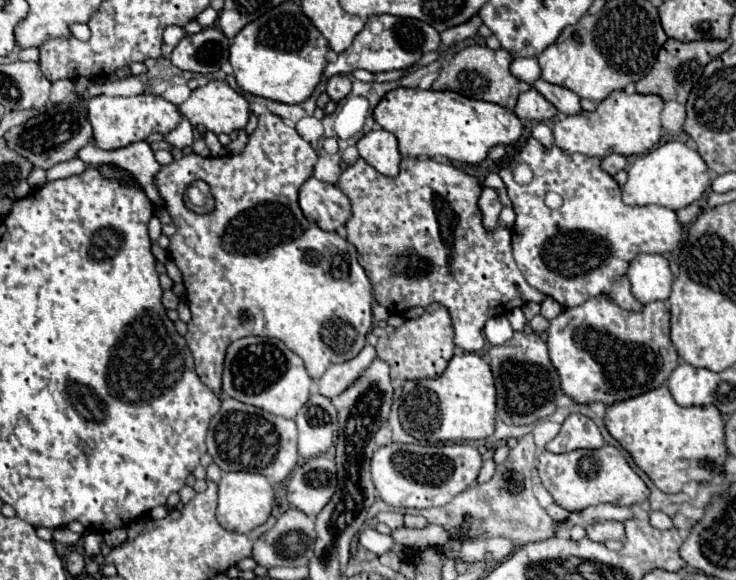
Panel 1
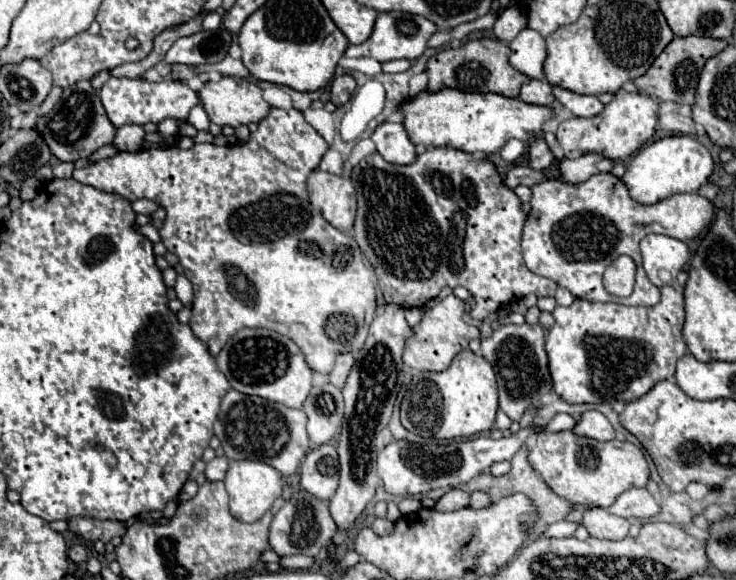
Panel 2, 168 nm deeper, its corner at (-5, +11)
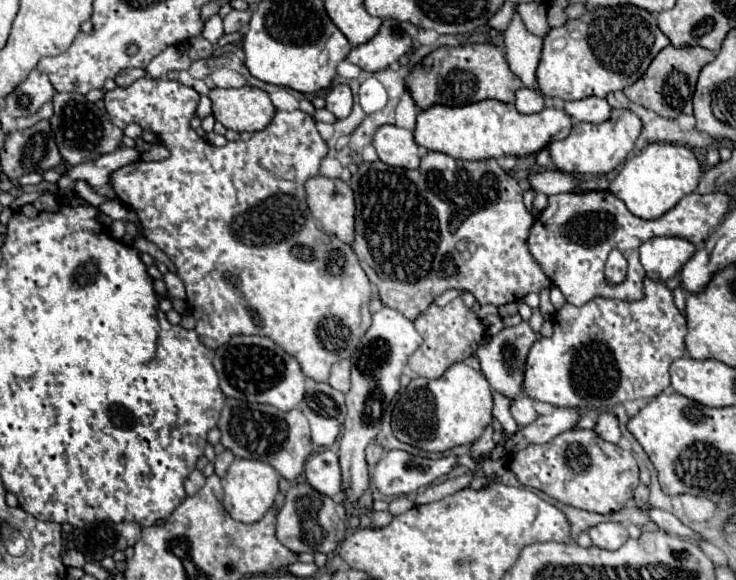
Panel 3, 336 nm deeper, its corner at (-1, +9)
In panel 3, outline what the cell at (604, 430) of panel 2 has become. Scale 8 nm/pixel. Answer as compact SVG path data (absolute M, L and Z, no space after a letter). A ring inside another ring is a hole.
M603 413L597 421L595 431L609 443L619 443L621 439L621 431L619 431L619 421L613 413Z

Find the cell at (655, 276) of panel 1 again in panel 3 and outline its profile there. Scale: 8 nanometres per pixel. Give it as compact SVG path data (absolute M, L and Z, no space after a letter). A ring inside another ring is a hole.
M653 237L641 245L641 263L649 279L667 281L693 257L695 245L681 237Z

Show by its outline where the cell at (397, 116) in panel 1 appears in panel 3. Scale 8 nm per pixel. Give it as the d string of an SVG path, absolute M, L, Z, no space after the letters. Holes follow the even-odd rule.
M479 101L465 107L435 105L419 111L415 141L429 151L447 153L455 159L499 159L505 155L527 157L545 149L553 139L565 139L571 133L571 117L563 109L547 107L533 115L519 113L513 105L501 101Z

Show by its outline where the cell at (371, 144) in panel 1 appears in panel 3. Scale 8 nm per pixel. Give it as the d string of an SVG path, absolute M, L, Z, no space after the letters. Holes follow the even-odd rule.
M383 125L377 129L373 137L373 147L383 163L401 167L401 169L417 169L419 167L419 145L413 139L413 133L401 129L397 125Z

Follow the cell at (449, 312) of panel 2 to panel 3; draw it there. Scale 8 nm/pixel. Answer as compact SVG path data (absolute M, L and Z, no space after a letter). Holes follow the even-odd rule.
M461 297L449 301L447 305L431 305L425 313L415 319L415 329L423 337L423 345L409 357L409 367L413 373L425 379L439 379L449 365L457 361L465 361L473 355L473 343L481 341L485 335L485 327L477 313L469 309Z

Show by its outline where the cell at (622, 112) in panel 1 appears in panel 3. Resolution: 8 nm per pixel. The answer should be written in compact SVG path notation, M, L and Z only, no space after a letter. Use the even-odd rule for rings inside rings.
M613 109L613 115L605 123L579 123L575 121L573 131L563 141L551 141L549 143L549 155L555 165L555 169L563 173L575 173L575 175L603 175L613 169L617 169L629 151L635 145L635 139L641 133L641 119L627 109Z

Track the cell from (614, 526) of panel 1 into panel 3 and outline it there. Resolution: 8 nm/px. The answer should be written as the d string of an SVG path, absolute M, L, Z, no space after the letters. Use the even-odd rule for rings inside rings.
M599 523L597 527L589 529L589 535L595 547L609 549L609 551L619 549L629 539L627 529L621 523Z

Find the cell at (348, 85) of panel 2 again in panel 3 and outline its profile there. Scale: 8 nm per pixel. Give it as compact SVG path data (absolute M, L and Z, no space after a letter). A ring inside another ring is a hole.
M349 85L331 87L325 101L327 101L325 105L327 111L331 111L337 119L345 119L351 113L351 105L353 105L353 95L351 95Z

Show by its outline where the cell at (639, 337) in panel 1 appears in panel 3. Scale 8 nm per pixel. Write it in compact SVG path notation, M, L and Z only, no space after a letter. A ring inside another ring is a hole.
M643 279L645 295L639 301L625 303L621 299L597 297L589 303L575 307L565 303L555 319L555 333L549 339L537 339L529 349L525 363L523 393L535 401L549 403L553 407L613 407L617 403L633 399L653 399L669 387L669 365L685 355L685 317L673 303L673 293L653 279Z

